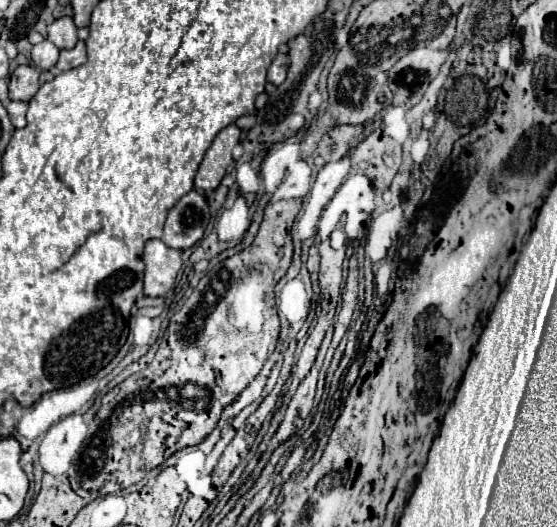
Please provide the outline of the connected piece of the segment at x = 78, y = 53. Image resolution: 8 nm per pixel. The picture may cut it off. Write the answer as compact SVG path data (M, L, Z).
M79 40L75 48L71 48L71 50L61 50L57 68L59 68L59 70L71 70L71 68L81 66L83 62L87 62L87 50L85 50L85 42Z

